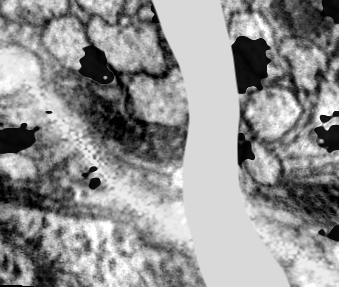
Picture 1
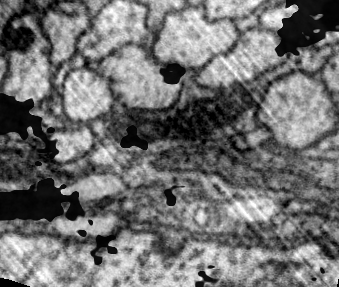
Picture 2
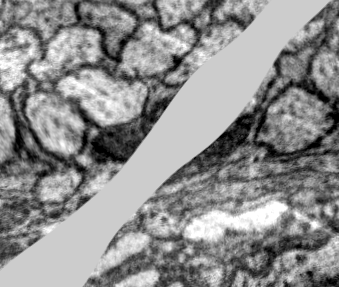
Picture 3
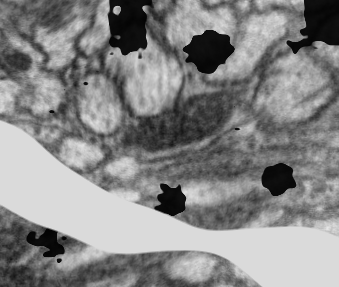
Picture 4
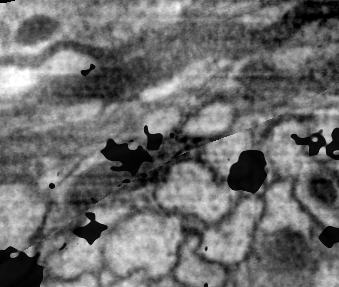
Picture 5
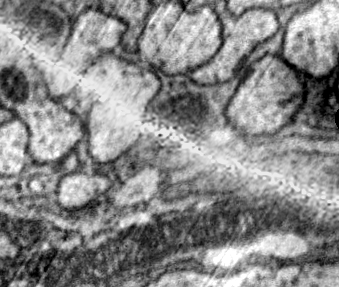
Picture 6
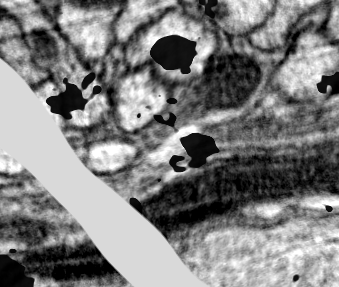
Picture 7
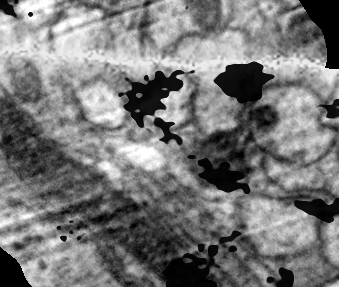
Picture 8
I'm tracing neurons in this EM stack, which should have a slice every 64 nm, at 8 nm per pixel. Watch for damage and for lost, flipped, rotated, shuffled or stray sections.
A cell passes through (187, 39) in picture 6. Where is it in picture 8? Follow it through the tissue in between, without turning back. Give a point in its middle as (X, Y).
(284, 122)

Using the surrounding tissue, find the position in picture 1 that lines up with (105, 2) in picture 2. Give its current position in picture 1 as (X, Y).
(268, 19)

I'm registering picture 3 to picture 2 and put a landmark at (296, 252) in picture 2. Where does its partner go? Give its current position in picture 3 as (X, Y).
(325, 238)

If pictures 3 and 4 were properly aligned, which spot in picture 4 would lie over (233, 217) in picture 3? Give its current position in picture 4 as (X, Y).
(233, 183)

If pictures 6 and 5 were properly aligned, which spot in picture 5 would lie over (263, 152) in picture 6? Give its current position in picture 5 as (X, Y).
(12, 162)

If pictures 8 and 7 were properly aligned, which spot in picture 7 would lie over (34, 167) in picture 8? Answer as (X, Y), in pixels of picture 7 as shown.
(94, 277)

